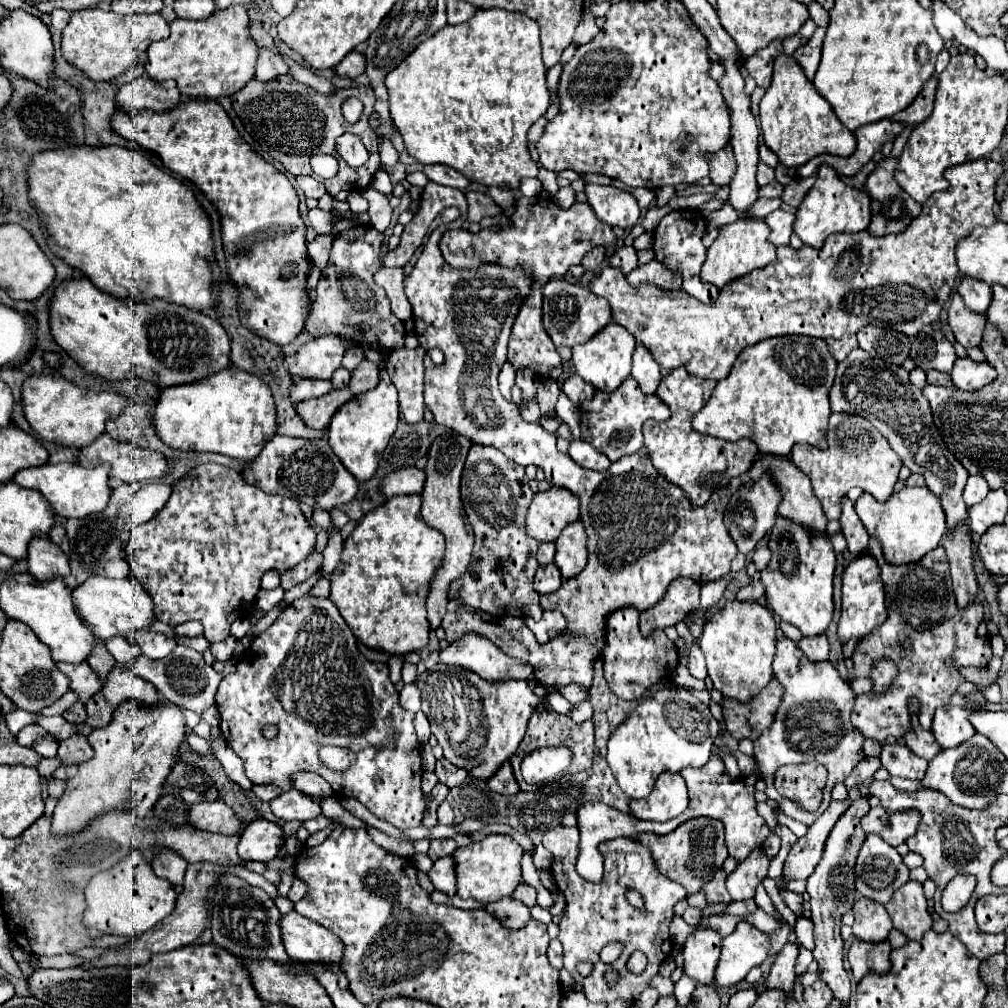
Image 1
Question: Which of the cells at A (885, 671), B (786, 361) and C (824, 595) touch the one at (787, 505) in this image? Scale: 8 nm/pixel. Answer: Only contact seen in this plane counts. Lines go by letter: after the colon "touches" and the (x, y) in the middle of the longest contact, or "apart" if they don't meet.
A: apart
B: touches (774, 455)
C: touches (801, 526)

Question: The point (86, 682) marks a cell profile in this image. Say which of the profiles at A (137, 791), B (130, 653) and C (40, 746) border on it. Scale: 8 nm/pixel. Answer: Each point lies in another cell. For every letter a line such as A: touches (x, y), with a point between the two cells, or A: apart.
A: apart
B: apart
C: apart

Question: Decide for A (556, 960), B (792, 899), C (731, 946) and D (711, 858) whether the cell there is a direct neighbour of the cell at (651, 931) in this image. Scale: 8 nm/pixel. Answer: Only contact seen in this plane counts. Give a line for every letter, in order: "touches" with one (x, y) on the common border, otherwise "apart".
A: touches (563, 952)
B: apart
C: apart
D: touches (660, 870)

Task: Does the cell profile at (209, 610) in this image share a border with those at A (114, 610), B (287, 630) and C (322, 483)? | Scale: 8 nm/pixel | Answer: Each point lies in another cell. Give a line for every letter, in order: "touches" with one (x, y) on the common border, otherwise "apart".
A: touches (146, 592)
B: apart
C: touches (269, 492)

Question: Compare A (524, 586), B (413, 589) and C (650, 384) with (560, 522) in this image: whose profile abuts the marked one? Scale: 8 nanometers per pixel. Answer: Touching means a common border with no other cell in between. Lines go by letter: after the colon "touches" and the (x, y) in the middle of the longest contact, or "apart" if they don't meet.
A: touches (525, 522)
B: apart
C: apart

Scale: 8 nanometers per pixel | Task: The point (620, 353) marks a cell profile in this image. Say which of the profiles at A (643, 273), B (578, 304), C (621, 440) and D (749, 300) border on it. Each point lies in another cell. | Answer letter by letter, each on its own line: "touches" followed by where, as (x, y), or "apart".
A: apart
B: touches (592, 336)
C: touches (613, 390)
D: touches (626, 330)

